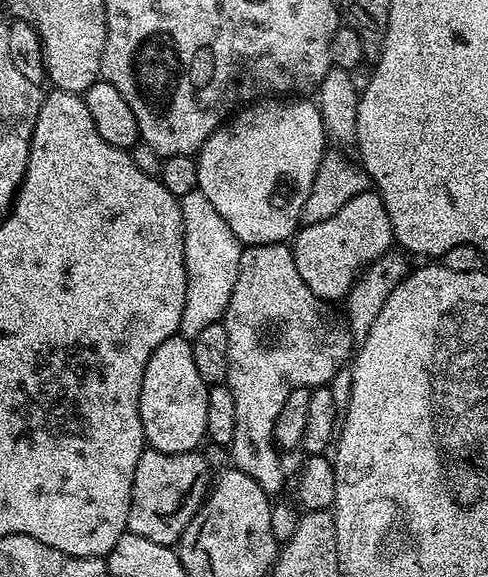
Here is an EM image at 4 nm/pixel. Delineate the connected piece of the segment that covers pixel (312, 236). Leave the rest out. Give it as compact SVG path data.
M368 190L357 194L337 214L312 224L303 224L296 231L290 245L297 274L305 286L328 302L342 301L350 294L359 273L377 258L392 251L395 235L389 222L389 210L378 192Z

